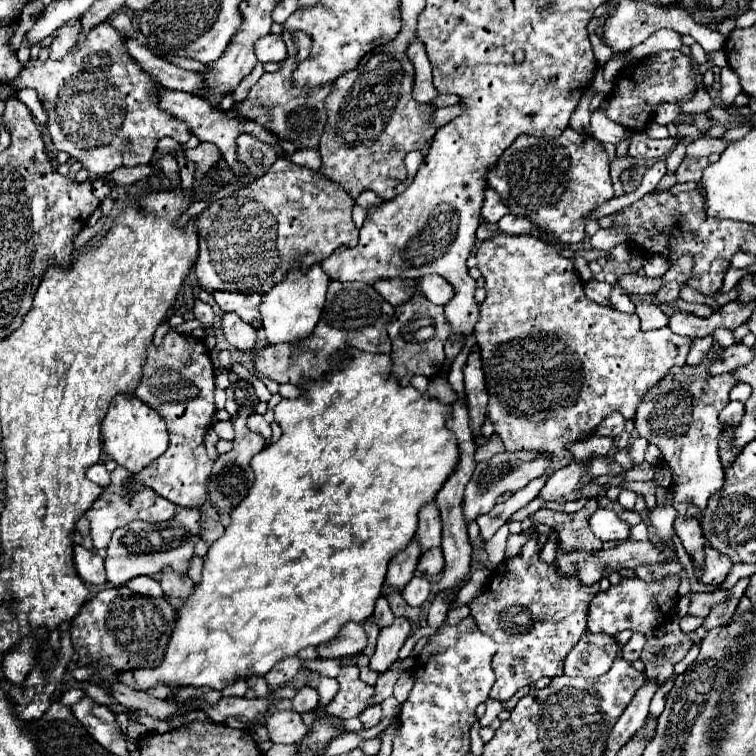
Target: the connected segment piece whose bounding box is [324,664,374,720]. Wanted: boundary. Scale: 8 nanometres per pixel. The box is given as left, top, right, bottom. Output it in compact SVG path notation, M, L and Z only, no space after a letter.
M344 664L338 674L338 682L340 682L340 692L324 708L324 712L346 720L346 718L360 716L362 710L372 706L370 698L374 696L374 686L358 678L358 666Z

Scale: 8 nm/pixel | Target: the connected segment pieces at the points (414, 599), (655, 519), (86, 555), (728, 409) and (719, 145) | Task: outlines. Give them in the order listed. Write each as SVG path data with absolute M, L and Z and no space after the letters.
M412 578L406 588L402 590L402 598L410 604L410 606L422 606L424 600L430 594L430 584L426 578Z
M672 492L668 494L668 504L666 506L656 506L652 512L650 512L650 520L652 520L652 526L656 530L656 536L660 542L668 542L672 536L674 536L674 528L672 528L672 522L676 518L676 510L672 506Z
M76 546L74 548L74 564L76 564L76 570L84 582L94 584L94 586L100 586L106 582L104 560L94 550Z
M730 402L722 408L720 412L720 422L722 424L738 424L744 416L744 404L742 402Z
M700 136L696 142L692 142L686 150L686 156L692 156L692 158L700 158L700 156L710 156L712 152L718 152L722 154L726 150L730 142L722 140L722 138L712 138L712 136Z

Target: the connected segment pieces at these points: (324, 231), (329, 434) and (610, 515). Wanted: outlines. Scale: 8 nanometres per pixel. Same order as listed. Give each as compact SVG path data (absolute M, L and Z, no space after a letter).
M278 158L276 164L262 178L252 184L234 190L230 196L224 196L212 202L196 220L200 250L196 260L196 276L200 284L214 290L242 292L242 294L266 294L274 284L278 284L292 262L300 258L304 266L312 266L316 262L326 260L338 246L356 246L358 244L358 228L352 222L352 206L354 200L348 198L348 192L332 184L324 174L308 170L304 166L294 164L290 158Z
M346 354L332 360L332 370L322 380L308 380L300 386L302 394L296 400L282 400L276 408L276 420L282 428L282 436L278 442L266 446L252 458L252 468L256 474L254 486L248 496L232 510L232 522L226 532L210 546L208 558L204 560L202 582L194 588L194 594L184 600L184 606L178 608L178 620L168 642L166 654L158 668L140 668L132 670L140 688L152 688L156 684L190 684L190 686L210 686L222 690L224 686L234 682L236 674L248 676L258 674L264 676L274 664L278 664L286 656L296 656L306 646L320 646L332 640L338 630L346 622L364 622L372 616L374 604L380 598L380 590L384 586L386 568L392 556L402 552L414 538L418 528L418 512L422 506L436 498L436 490L444 484L444 478L456 470L458 446L452 430L444 426L444 418L448 418L448 406L440 404L436 398L426 392L418 392L414 386L402 388L398 378L392 378L392 360L388 354Z
M598 508L590 516L590 528L602 542L608 540L626 540L630 534L630 526L618 518L618 514L610 508Z

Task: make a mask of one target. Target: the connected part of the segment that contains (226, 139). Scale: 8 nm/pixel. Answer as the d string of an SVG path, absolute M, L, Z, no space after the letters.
M156 86L156 90L158 90L158 106L160 106L162 110L166 110L168 114L172 114L174 118L180 118L182 122L188 122L190 134L198 136L200 142L212 142L212 144L216 144L216 146L220 148L220 152L224 154L226 162L228 162L236 172L238 172L238 170L244 170L244 166L236 160L236 138L238 138L240 132L248 132L248 134L260 138L262 142L268 142L268 144L274 146L276 152L280 154L280 146L276 144L274 134L268 132L264 126L256 124L254 120L238 122L236 118L226 118L222 110L212 108L212 106L208 104L208 100L204 100L204 98L200 98L200 96L194 96L194 94L184 94L184 92L178 92L178 90L168 90L168 88L164 88L164 86Z

